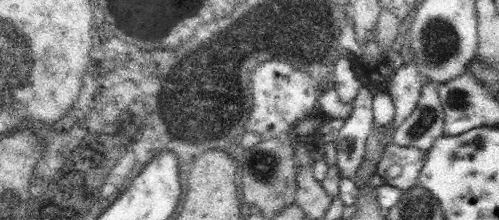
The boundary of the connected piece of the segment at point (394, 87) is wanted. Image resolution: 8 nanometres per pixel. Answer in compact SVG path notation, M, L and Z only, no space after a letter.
M414 61L403 64L391 75L384 93L387 93L394 103L395 116L389 124L393 131L415 110L421 98L422 84L421 74Z

